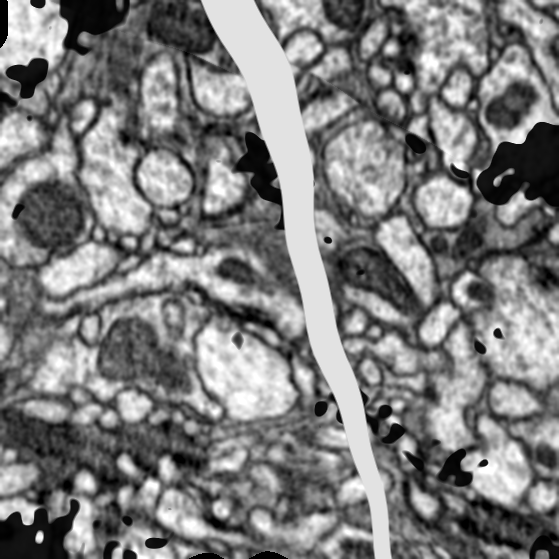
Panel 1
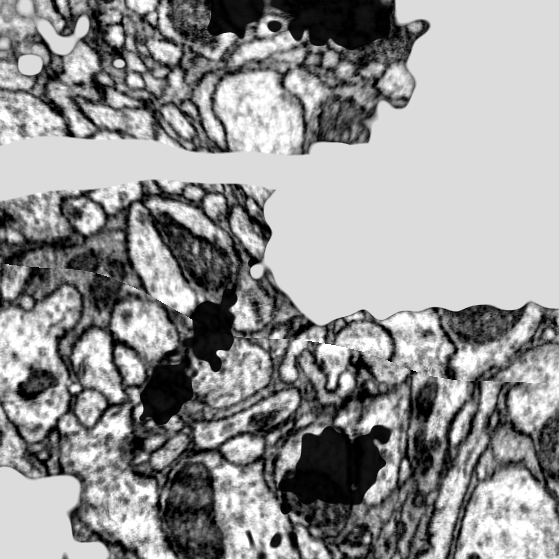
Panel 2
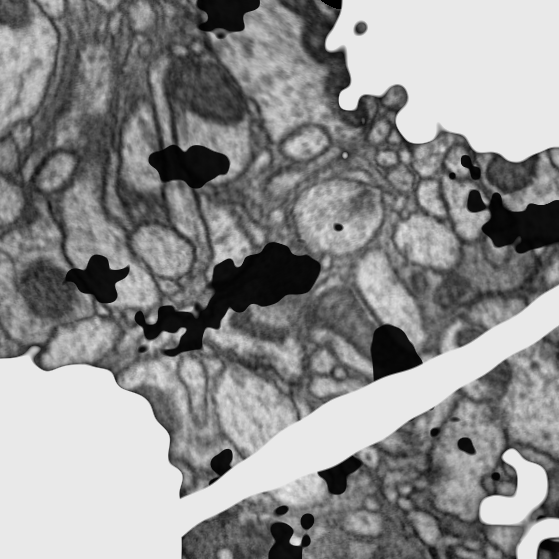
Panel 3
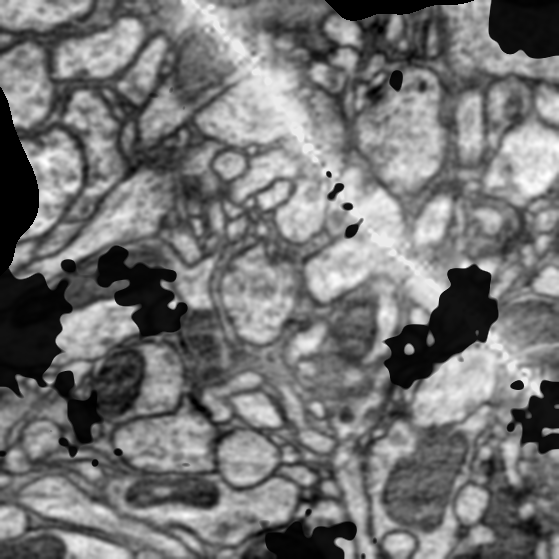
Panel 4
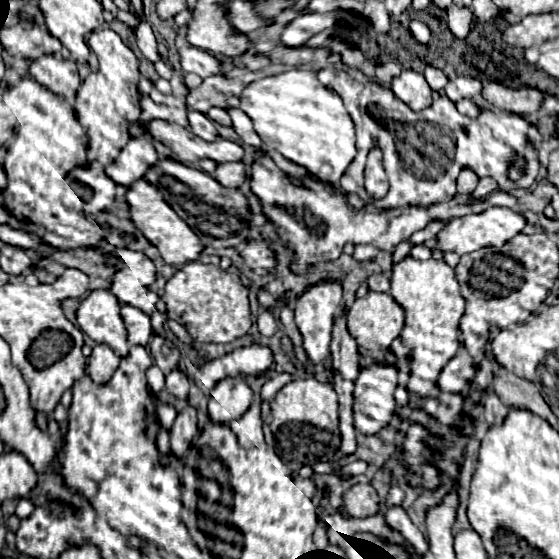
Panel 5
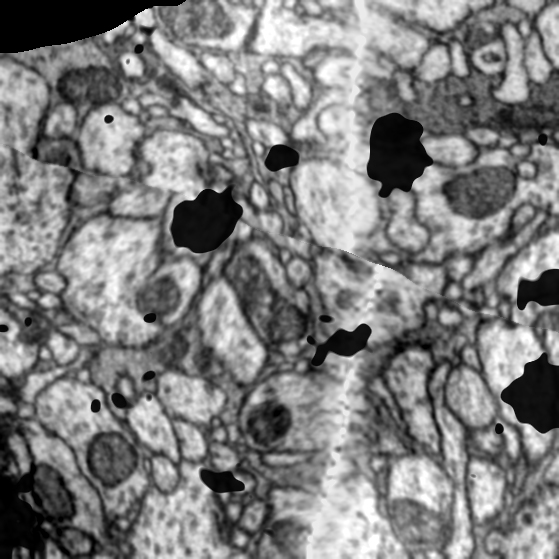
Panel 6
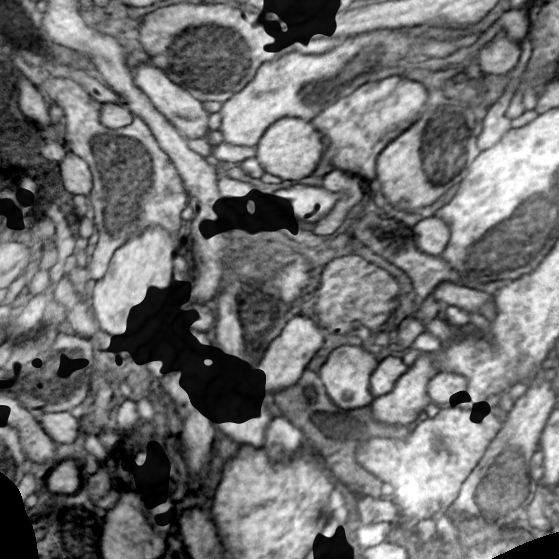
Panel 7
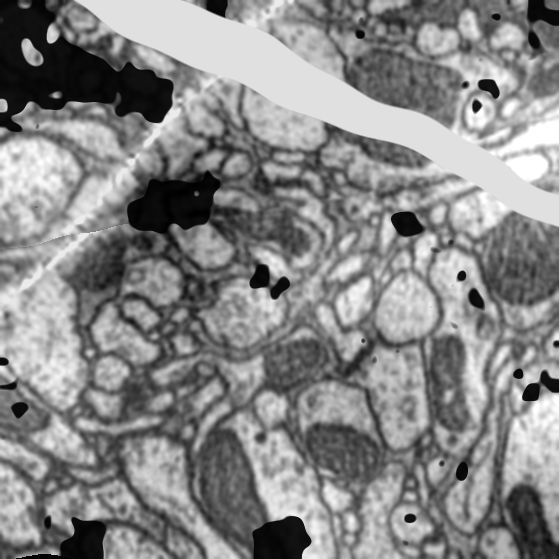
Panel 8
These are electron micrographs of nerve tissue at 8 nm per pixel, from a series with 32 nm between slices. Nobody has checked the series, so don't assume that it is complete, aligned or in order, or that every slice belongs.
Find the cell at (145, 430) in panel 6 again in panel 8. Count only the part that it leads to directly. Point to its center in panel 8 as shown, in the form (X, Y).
(114, 336)

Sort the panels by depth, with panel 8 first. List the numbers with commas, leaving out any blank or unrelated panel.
8, 4, 7, 2, 1, 5, 3, 6

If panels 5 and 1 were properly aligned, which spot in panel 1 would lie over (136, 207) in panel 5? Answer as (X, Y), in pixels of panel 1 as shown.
(433, 279)

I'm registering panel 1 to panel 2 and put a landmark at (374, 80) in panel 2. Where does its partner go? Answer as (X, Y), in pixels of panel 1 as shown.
(153, 407)

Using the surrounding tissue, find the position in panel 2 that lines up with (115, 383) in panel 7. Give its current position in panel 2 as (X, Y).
(165, 66)

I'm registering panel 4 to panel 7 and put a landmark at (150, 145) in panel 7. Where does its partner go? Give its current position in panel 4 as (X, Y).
(379, 506)

